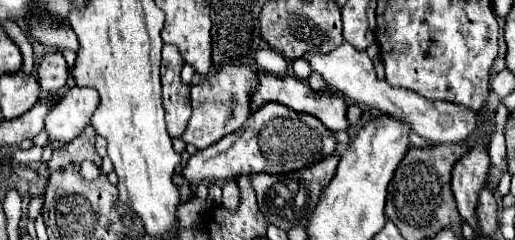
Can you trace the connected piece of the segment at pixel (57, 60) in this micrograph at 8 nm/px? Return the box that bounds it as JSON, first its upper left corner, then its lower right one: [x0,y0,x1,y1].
[38,51,68,95]

